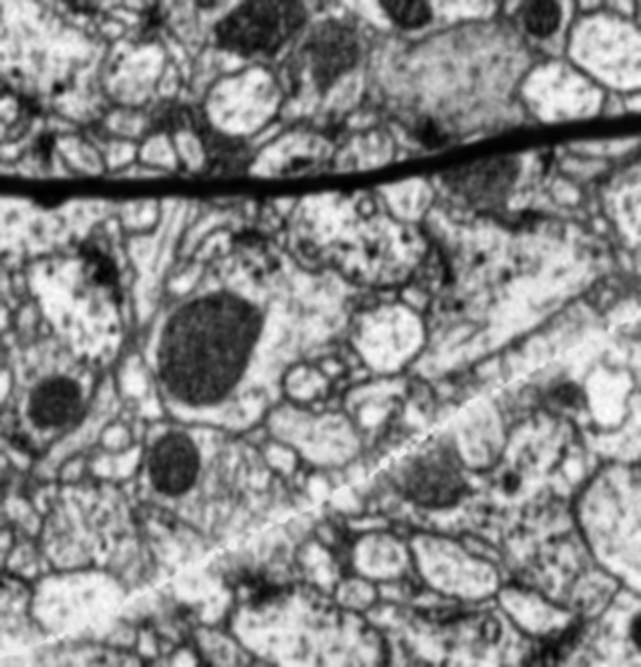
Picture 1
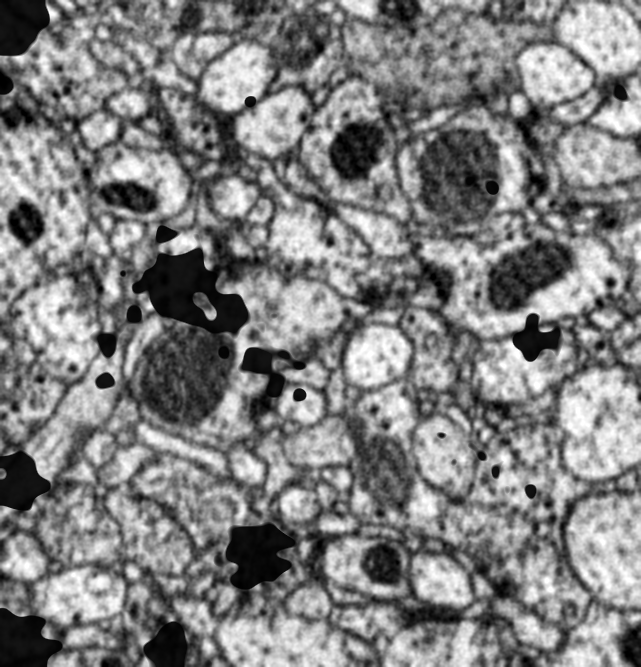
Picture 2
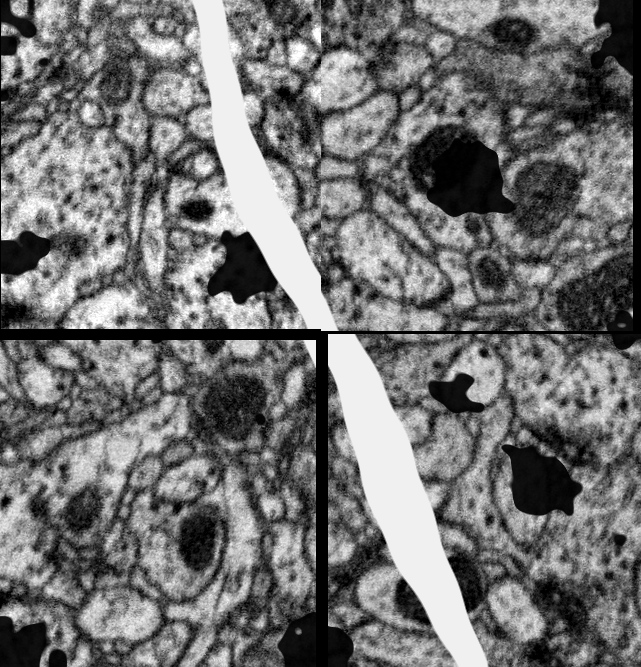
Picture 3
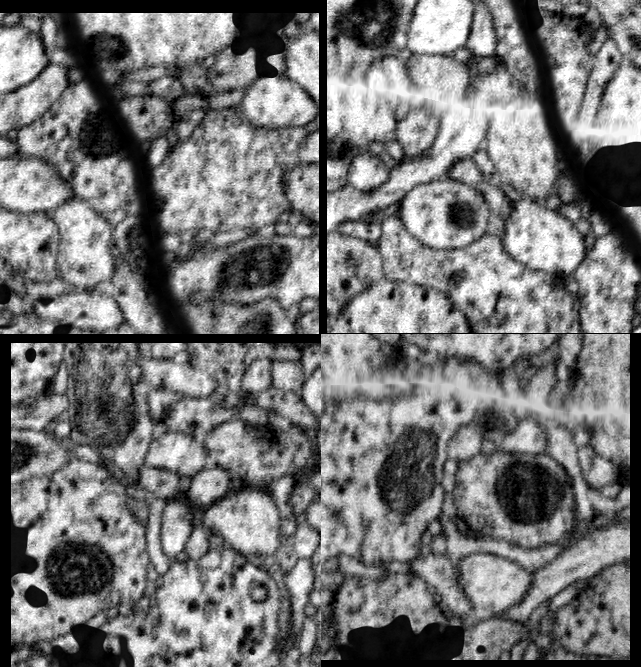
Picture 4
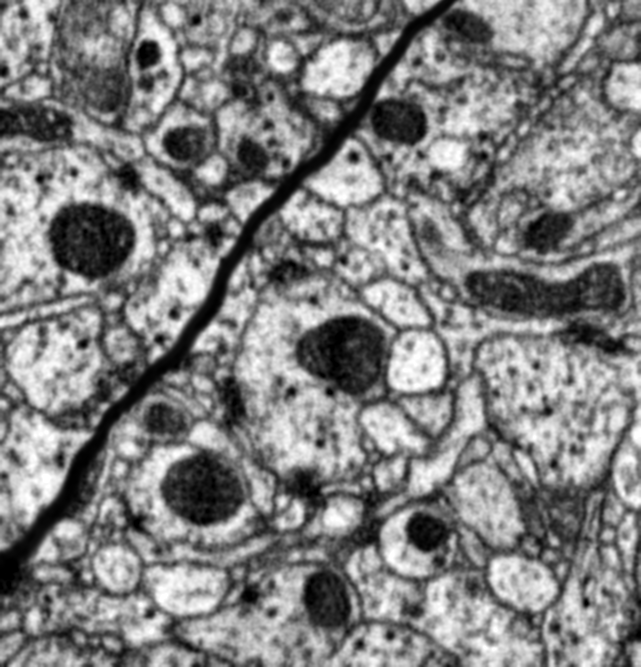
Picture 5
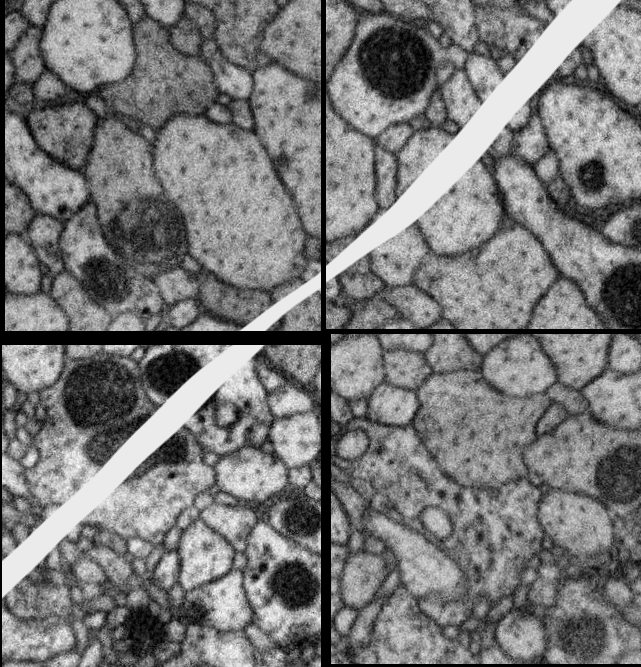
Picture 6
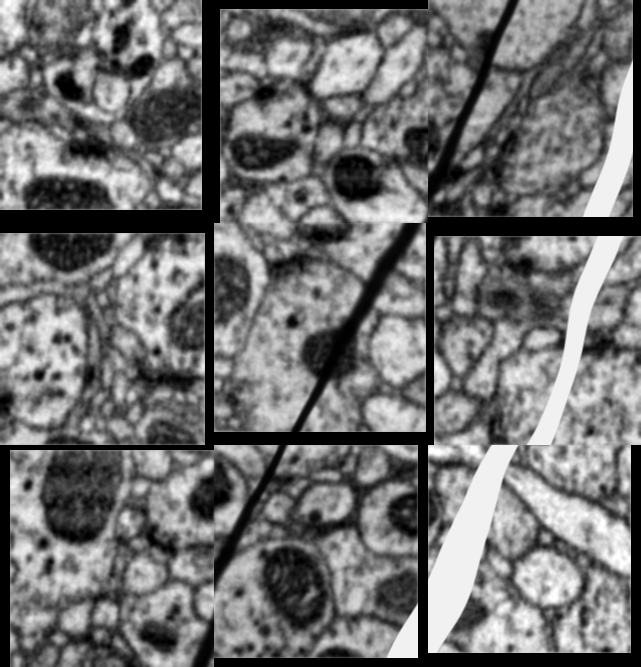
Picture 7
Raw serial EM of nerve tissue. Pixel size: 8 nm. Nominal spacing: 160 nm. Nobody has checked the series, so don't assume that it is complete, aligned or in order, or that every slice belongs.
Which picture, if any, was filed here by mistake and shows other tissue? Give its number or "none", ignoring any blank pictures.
6

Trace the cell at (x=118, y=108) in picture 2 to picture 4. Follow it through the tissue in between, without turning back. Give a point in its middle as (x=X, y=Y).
(x=232, y=444)

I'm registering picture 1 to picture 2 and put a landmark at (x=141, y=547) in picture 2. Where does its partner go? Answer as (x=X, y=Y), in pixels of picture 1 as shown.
(x=165, y=540)

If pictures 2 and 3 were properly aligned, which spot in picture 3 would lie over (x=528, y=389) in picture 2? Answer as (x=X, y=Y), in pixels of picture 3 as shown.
(x=613, y=415)

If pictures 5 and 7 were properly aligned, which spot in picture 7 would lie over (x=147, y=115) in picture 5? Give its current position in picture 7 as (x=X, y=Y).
(x=117, y=92)

